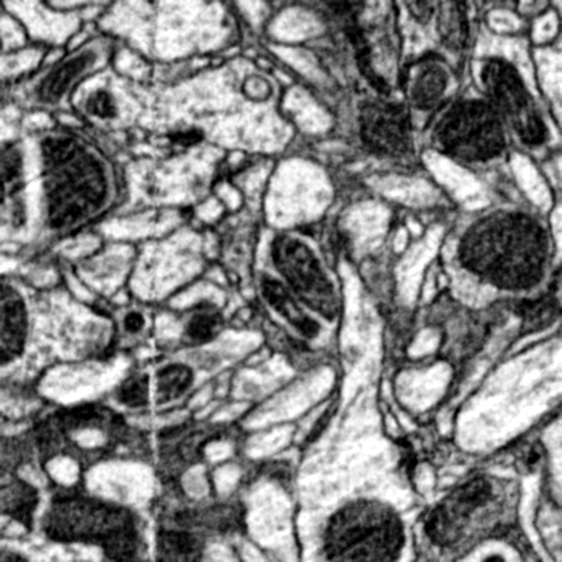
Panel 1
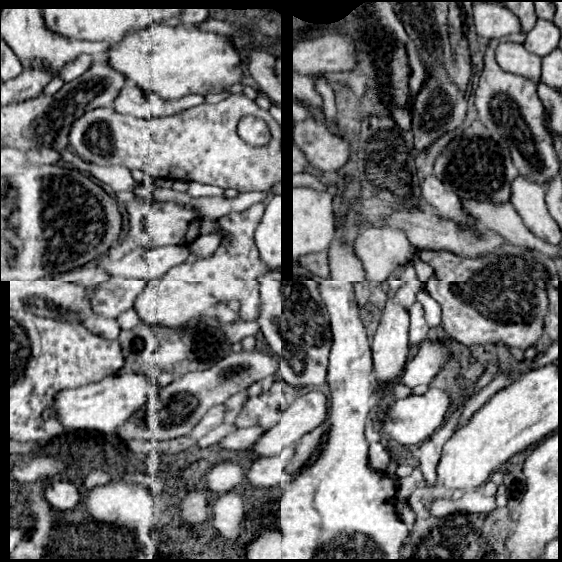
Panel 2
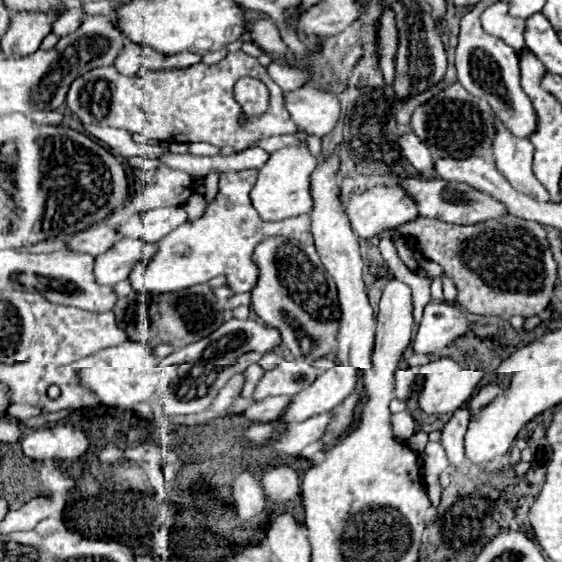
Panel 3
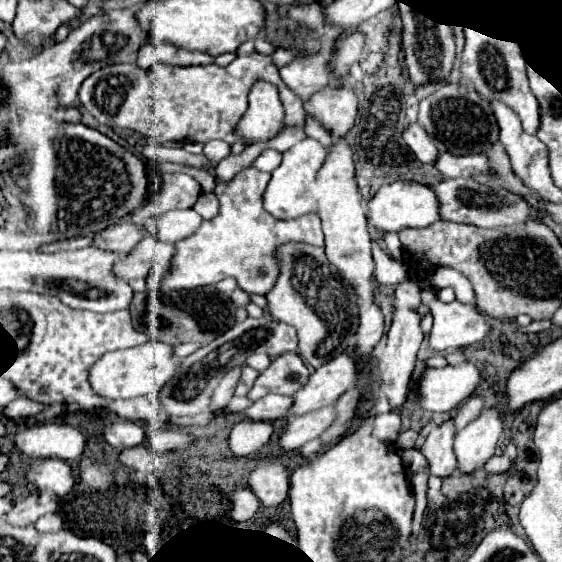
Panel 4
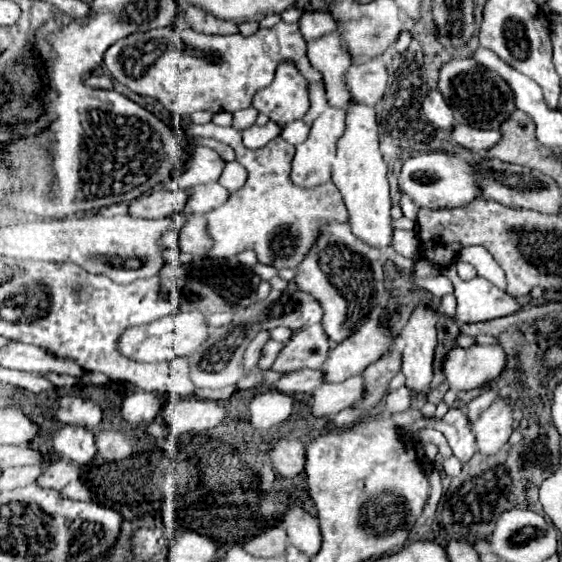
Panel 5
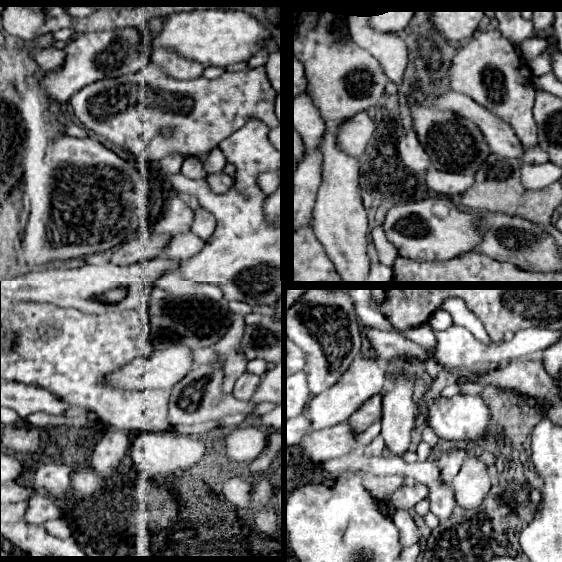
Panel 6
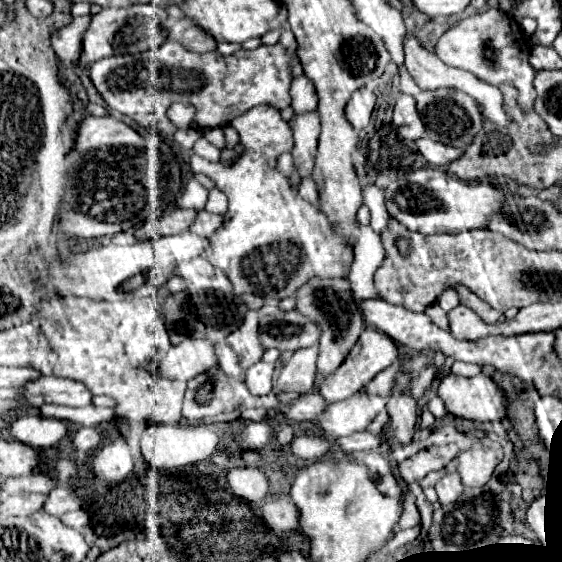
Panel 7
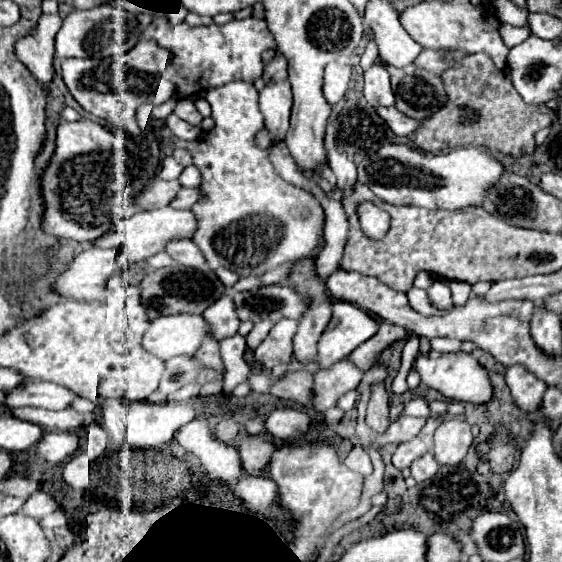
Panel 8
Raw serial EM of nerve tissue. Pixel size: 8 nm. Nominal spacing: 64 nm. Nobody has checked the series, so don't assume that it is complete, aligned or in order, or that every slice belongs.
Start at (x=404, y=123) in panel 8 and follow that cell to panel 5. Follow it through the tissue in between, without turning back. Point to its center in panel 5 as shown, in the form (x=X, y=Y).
(x=477, y=140)

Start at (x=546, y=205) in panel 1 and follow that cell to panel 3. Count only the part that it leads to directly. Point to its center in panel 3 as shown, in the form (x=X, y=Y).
(x=514, y=156)

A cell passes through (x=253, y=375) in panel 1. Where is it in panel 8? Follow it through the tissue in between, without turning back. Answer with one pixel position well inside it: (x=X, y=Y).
(x=277, y=350)

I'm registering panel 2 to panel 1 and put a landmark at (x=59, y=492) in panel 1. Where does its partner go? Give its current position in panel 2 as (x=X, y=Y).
(x=57, y=517)

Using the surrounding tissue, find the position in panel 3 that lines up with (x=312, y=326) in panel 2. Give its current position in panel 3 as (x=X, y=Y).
(x=314, y=297)

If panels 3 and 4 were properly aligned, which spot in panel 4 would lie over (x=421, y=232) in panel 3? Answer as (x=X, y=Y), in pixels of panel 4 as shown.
(x=432, y=232)

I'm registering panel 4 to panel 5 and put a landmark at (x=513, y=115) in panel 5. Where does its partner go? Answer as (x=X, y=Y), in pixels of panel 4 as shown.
(x=490, y=138)

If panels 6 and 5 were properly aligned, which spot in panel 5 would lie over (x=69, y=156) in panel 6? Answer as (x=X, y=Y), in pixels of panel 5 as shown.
(x=103, y=106)

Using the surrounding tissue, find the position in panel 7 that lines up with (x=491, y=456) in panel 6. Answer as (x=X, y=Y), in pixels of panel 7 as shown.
(x=495, y=432)

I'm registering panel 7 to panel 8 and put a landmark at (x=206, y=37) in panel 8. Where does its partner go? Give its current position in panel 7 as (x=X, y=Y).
(x=236, y=61)

